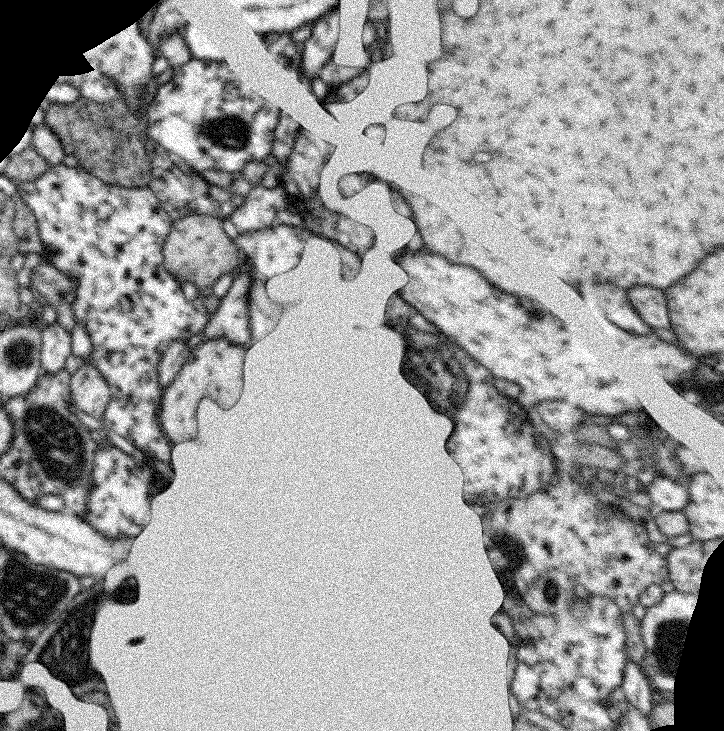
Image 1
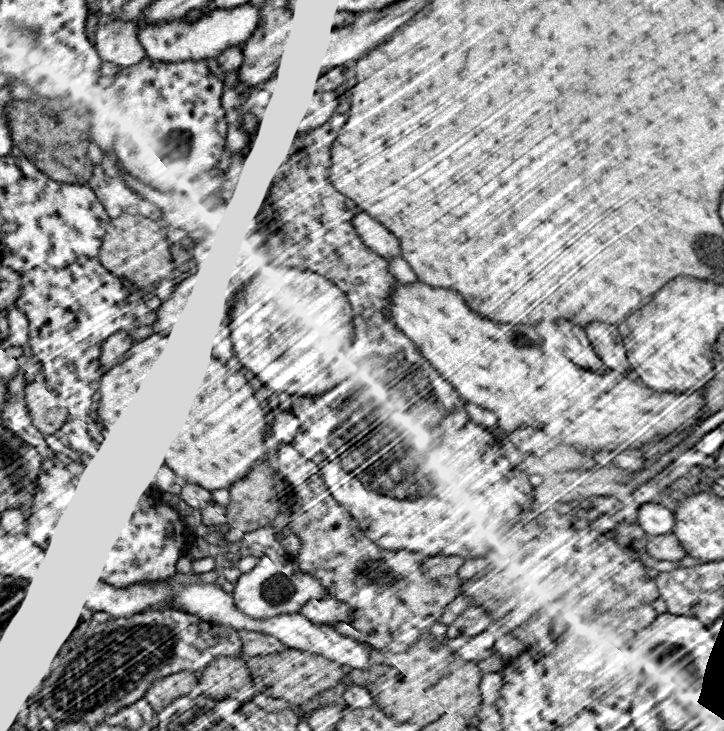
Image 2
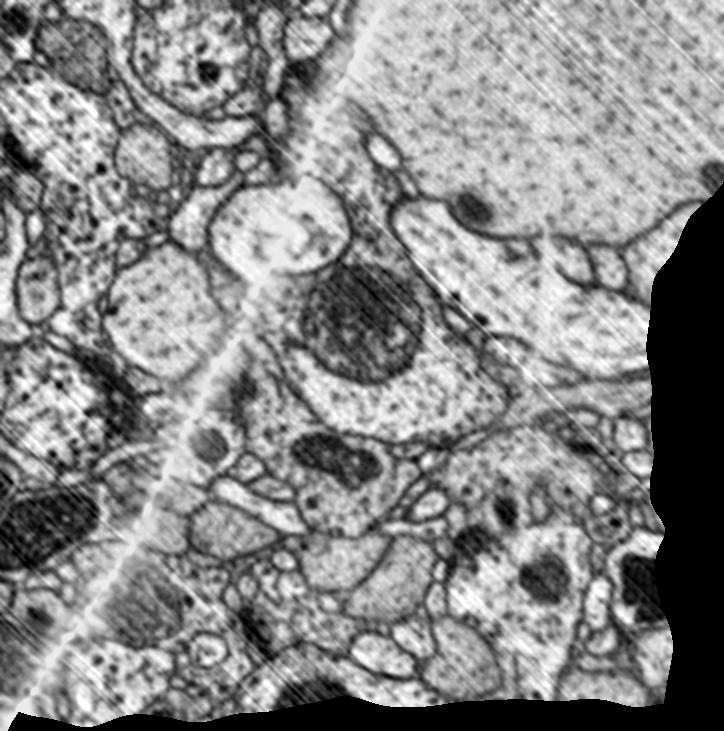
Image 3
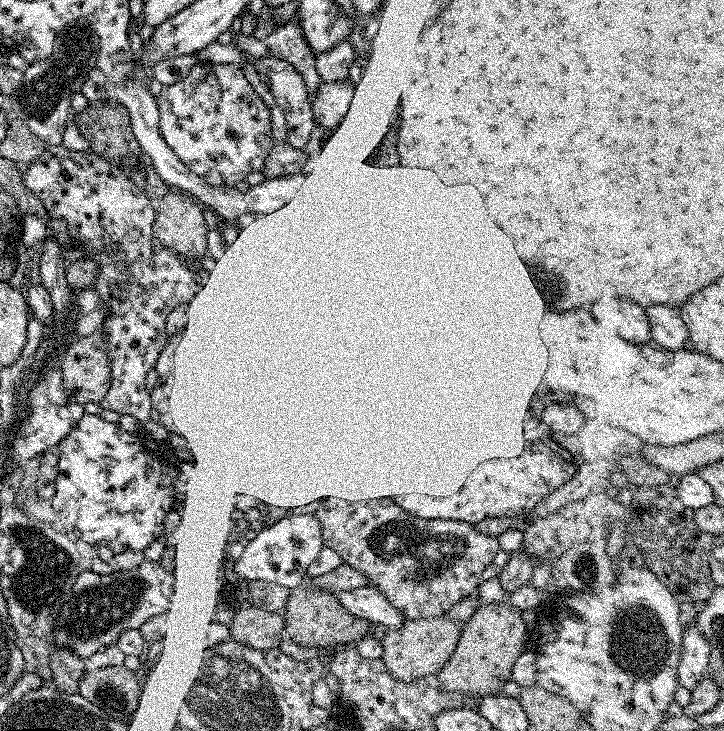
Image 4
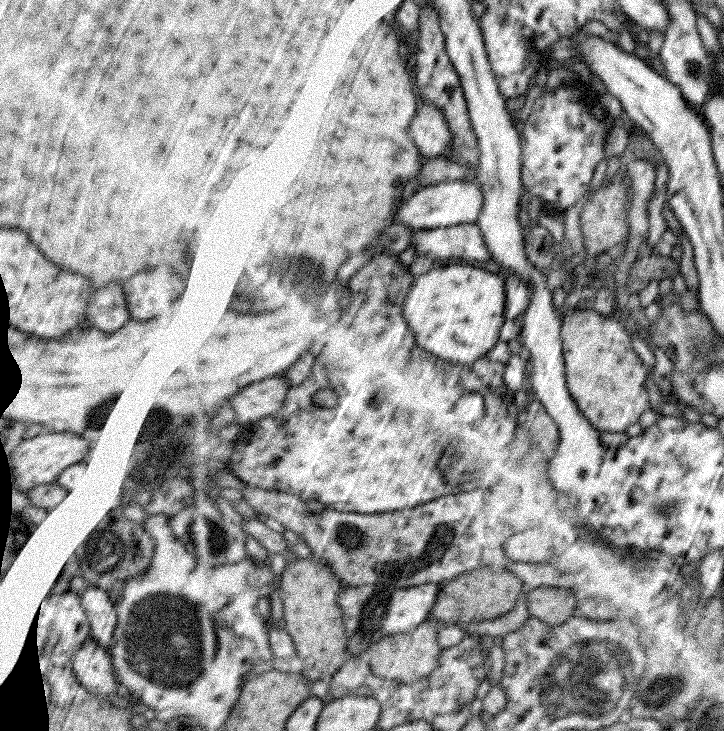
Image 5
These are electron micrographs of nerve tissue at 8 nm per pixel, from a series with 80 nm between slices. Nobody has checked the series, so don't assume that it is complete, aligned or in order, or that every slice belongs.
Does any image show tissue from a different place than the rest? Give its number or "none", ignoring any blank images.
none

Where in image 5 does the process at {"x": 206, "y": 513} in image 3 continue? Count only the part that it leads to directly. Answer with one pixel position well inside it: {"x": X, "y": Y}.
{"x": 484, "y": 594}

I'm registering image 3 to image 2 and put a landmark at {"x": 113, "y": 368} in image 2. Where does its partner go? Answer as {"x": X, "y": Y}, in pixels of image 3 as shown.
{"x": 121, "y": 282}

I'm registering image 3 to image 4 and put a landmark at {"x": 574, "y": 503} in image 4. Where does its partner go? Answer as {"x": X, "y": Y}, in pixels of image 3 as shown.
{"x": 503, "y": 433}

